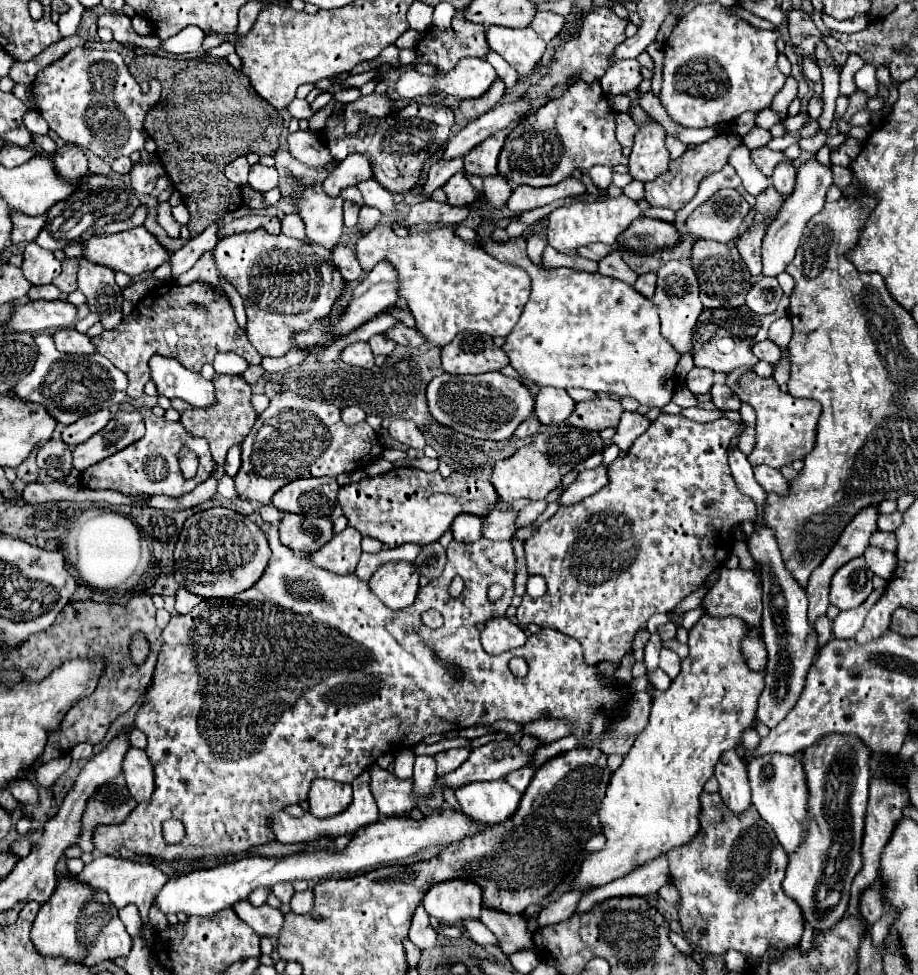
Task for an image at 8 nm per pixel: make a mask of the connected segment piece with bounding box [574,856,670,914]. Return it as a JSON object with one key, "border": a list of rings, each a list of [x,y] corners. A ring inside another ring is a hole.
{"border":[[[660,856],[640,868],[636,868],[634,872],[630,872],[624,878],[618,878],[606,886],[598,886],[594,888],[594,892],[586,892],[574,914],[584,914],[590,912],[596,904],[602,904],[608,898],[614,896],[648,896],[650,892],[658,892],[666,882],[670,880],[670,872],[668,872],[668,860],[666,856]]]}

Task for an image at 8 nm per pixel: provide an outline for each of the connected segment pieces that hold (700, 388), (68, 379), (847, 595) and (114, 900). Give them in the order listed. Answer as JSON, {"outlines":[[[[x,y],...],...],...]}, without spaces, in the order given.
{"outlines":[[[[692,368],[686,374],[686,384],[694,394],[708,394],[712,388],[712,372],[706,368]]],[[[36,334],[34,342],[38,346],[38,358],[32,372],[16,386],[14,392],[18,398],[42,404],[64,426],[90,412],[124,402],[128,378],[108,358],[100,354],[62,354],[56,350],[50,334]]],[[[864,556],[844,564],[830,584],[830,604],[840,610],[850,610],[860,606],[872,592],[872,572],[866,566]]],[[[100,856],[96,860],[92,860],[88,866],[84,866],[84,870],[74,876],[80,882],[90,884],[92,888],[100,888],[106,890],[110,896],[110,902],[117,909],[121,909],[128,904],[135,904],[140,912],[140,917],[145,925],[144,935],[148,940],[148,948],[154,950],[152,939],[155,933],[154,928],[149,923],[150,900],[156,896],[156,892],[168,882],[168,874],[164,874],[162,870],[158,870],[152,864],[140,864],[140,862],[132,862],[132,860],[124,860],[124,858],[116,858],[116,856]]]]}

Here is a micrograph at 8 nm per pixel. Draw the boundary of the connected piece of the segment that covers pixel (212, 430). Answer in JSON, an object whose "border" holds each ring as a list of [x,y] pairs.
{"border":[[[216,374],[212,378],[214,390],[218,392],[218,400],[210,408],[190,408],[184,400],[172,400],[172,408],[180,412],[180,424],[186,428],[188,434],[206,438],[210,442],[210,450],[214,456],[216,464],[224,464],[226,454],[232,446],[242,444],[242,440],[248,436],[250,428],[256,422],[256,412],[250,402],[250,384],[242,380],[242,376],[226,376],[226,374]]]}

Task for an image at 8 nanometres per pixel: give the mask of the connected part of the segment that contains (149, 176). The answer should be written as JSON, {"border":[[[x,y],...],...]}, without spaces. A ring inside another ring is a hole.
{"border":[[[160,162],[134,164],[134,168],[130,170],[130,184],[132,184],[136,194],[152,194],[154,184],[156,184],[160,174],[164,174],[164,168]]]}

